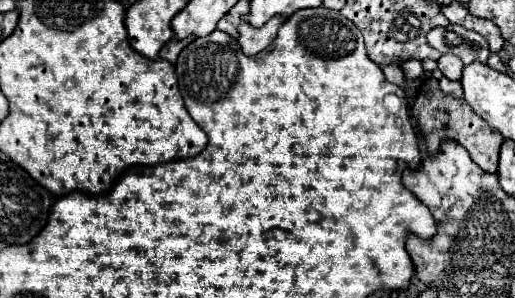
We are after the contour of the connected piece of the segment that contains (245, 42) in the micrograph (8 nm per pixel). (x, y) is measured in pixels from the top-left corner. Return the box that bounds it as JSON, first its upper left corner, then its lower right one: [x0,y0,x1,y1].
[239,17,283,55]

